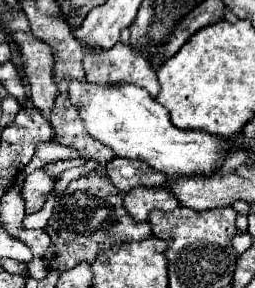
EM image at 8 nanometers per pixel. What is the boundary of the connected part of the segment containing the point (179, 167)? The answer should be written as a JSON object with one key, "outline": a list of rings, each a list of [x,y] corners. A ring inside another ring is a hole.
{"outline":[[[68,78],[66,88],[70,102],[76,106],[84,128],[94,140],[112,148],[116,156],[144,160],[166,176],[208,176],[218,168],[218,160],[228,150],[226,138],[222,136],[212,136],[200,130],[178,130],[170,122],[168,110],[140,86],[96,84]]]}

